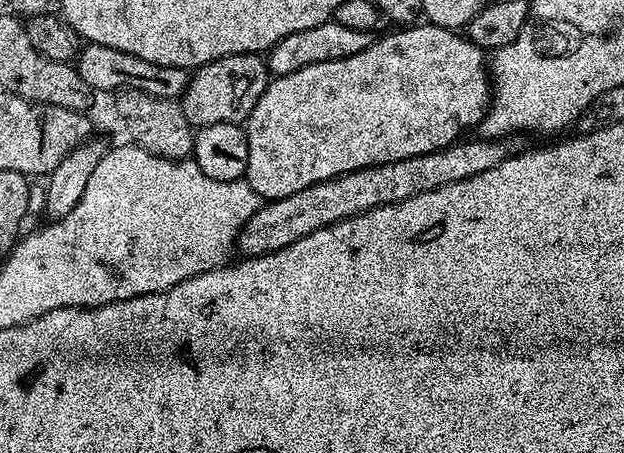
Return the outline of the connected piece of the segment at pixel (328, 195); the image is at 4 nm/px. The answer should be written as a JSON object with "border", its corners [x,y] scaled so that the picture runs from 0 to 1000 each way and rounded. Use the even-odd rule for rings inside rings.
{"border":[[[739,307],[700,336],[670,340],[670,349],[644,349],[638,358],[556,380],[503,411],[490,411],[490,419],[478,419],[478,428],[428,444],[401,481],[401,490],[394,490],[378,528],[378,547],[386,556],[383,563],[391,570],[425,565],[439,552],[452,552],[478,534],[478,525],[503,517],[503,508],[516,508],[563,477],[663,437],[663,428],[683,428],[683,419],[702,419],[702,411],[715,411],[721,402],[760,393],[760,384],[772,384],[772,375],[785,375],[785,366],[798,366],[817,342],[808,309],[750,307]]]}

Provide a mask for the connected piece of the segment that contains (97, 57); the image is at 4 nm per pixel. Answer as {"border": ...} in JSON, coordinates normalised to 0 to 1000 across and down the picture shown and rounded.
{"border":[[[136,95],[130,104],[119,132],[119,148],[125,163],[131,163],[138,190],[144,190],[149,205],[175,203],[184,208],[196,194],[228,199],[228,208],[240,208],[247,216],[266,216],[268,221],[287,221],[293,212],[301,188],[303,152],[280,150],[279,146],[253,146],[247,137],[234,137],[234,128],[221,128],[215,119],[202,119],[196,110],[183,110],[183,102],[163,102],[162,97]]]}

